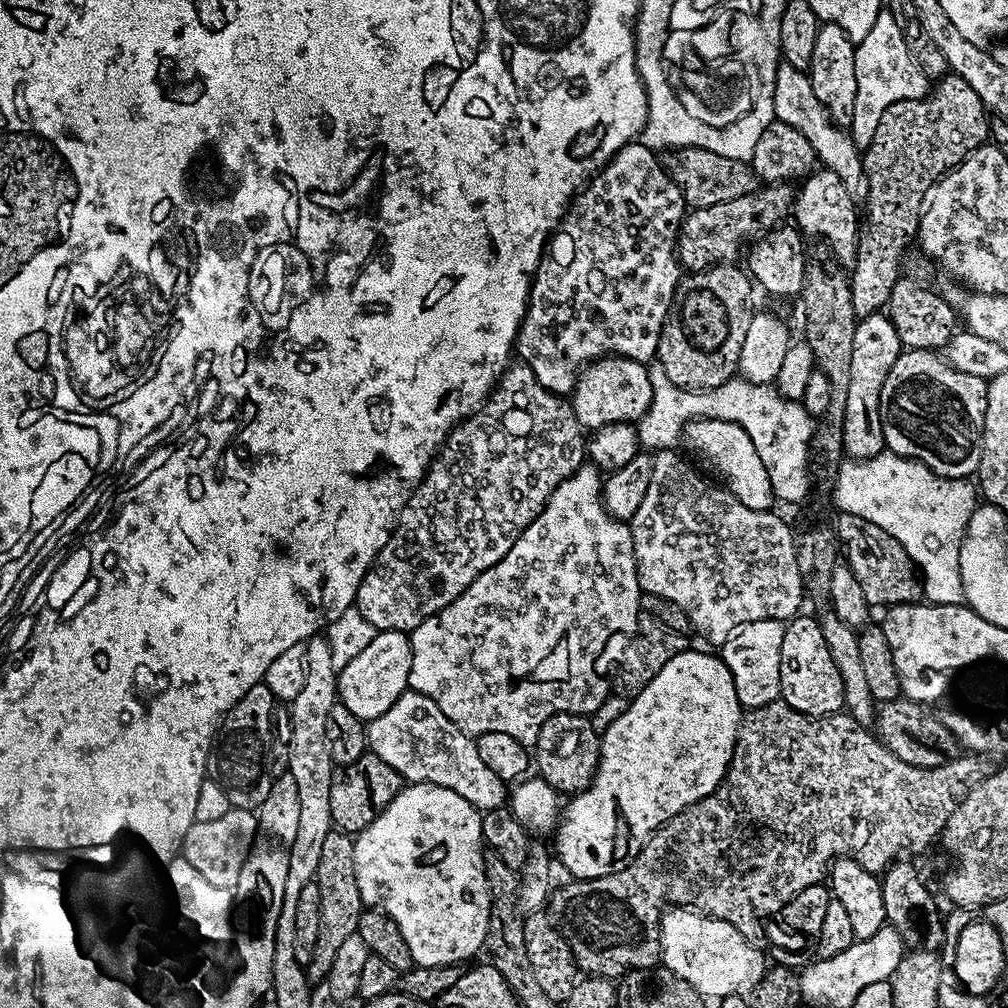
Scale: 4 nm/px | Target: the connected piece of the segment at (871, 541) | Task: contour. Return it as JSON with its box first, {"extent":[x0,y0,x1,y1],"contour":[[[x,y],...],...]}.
{"extent":[834,514,922,606],"contour":[[[840,514],[837,517],[837,520],[834,520],[836,535],[839,537],[839,543],[845,549],[848,547],[846,563],[854,570],[858,582],[862,582],[862,594],[866,594],[866,602],[870,606],[917,603],[922,596],[922,580],[902,542],[886,534],[882,526],[866,522],[866,518],[847,514]]]}

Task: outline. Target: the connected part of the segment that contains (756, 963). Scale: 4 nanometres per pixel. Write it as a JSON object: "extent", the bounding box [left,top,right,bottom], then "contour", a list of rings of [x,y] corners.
{"extent":[660,906,766,998],"contour":[[[672,906],[660,918],[660,950],[663,967],[682,978],[694,990],[698,990],[705,998],[723,998],[725,996],[744,996],[750,994],[764,977],[766,963],[753,941],[746,939],[743,934],[730,922],[713,920],[702,912],[697,912],[687,906]]]}

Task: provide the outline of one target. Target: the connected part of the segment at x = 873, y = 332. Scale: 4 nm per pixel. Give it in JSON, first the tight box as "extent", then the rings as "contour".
{"extent":[844,311,902,458],"contour":[[[883,311],[875,312],[863,317],[856,325],[856,333],[853,342],[853,357],[851,359],[850,390],[847,391],[847,403],[844,420],[844,452],[852,458],[867,458],[877,456],[885,451],[884,431],[882,430],[882,418],[880,417],[880,395],[882,386],[886,382],[886,374],[890,374],[890,366],[899,358],[902,345],[898,338],[898,330],[894,326],[888,315]]]}

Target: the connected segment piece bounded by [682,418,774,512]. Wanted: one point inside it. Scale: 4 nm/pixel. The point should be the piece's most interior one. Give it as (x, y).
(728, 451)

